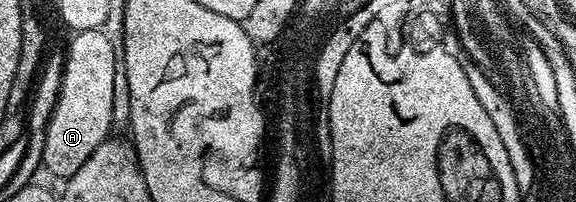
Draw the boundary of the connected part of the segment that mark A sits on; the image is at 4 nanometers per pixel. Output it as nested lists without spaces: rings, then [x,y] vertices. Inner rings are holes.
[[[99,28],[75,33],[68,44],[68,57],[64,60],[64,76],[59,77],[60,94],[56,109],[48,119],[44,143],[45,169],[49,168],[59,178],[74,173],[98,150],[103,140],[109,139],[111,111],[113,109],[114,55],[106,34]]]

